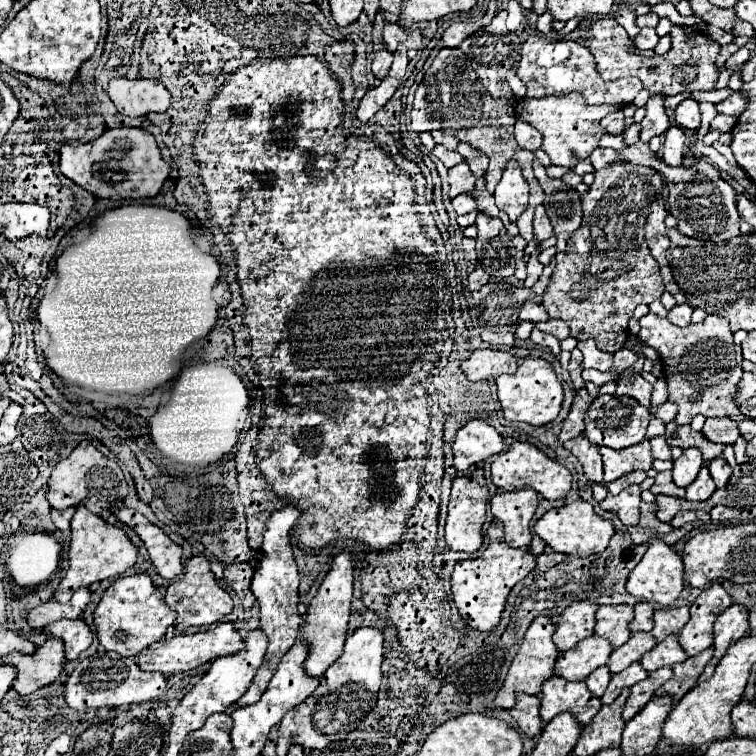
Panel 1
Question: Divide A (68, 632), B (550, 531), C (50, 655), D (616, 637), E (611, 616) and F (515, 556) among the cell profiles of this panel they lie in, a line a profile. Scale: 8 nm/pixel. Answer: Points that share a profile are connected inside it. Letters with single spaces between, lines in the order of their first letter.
A
B
C
D E
F

